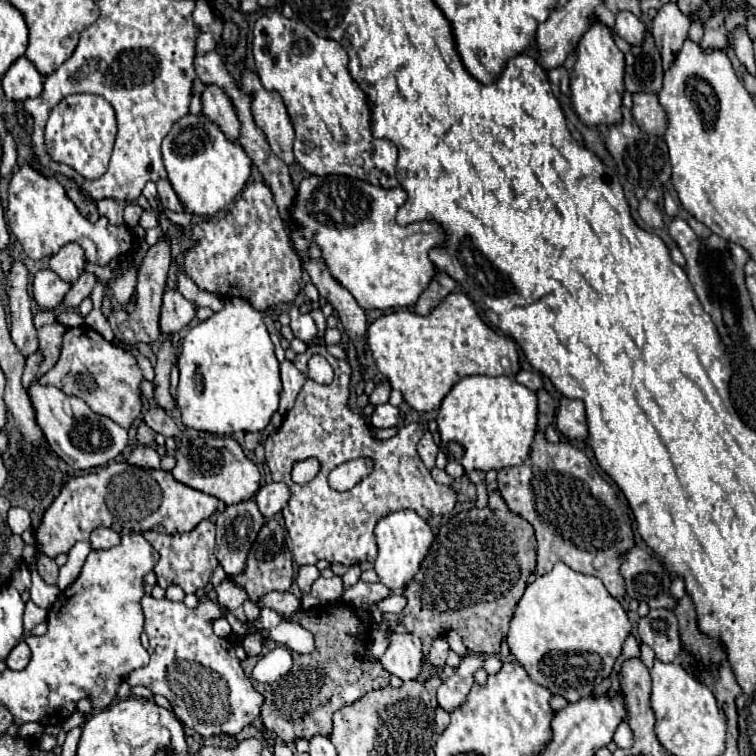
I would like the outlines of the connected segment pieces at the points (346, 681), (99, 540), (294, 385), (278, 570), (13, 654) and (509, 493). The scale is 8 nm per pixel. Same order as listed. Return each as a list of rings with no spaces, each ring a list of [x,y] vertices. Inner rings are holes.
[[[344,603],[318,605],[298,613],[296,621],[314,635],[314,651],[308,655],[292,653],[292,669],[272,685],[252,679],[256,691],[264,695],[264,705],[260,707],[262,723],[284,743],[292,743],[296,739],[312,739],[314,735],[330,735],[334,711],[354,703],[372,689],[388,687],[390,681],[390,673],[380,663],[368,661],[366,627],[352,613],[352,607]],[[356,645],[364,647],[364,657],[356,653]]]
[[[98,527],[90,533],[90,549],[110,549],[114,545],[120,543],[120,535],[114,533],[112,529],[106,527]]]
[[[284,360],[284,363],[280,363],[280,373],[282,373],[282,383],[284,383],[284,391],[282,391],[282,397],[280,397],[280,415],[284,415],[286,411],[292,409],[294,401],[296,401],[296,395],[300,393],[304,381],[306,381],[306,375],[300,373],[292,361]]]
[[[270,519],[264,523],[264,527],[260,529],[250,553],[248,553],[248,563],[246,563],[246,571],[232,577],[232,581],[236,585],[240,585],[246,593],[248,593],[248,599],[252,603],[258,603],[266,593],[270,591],[276,591],[278,587],[274,585],[274,581],[280,581],[280,579],[286,579],[286,587],[284,591],[290,589],[292,581],[294,581],[294,561],[292,561],[292,553],[288,551],[286,543],[284,543],[284,527],[276,521],[276,519]]]
[[[20,641],[20,643],[10,651],[10,655],[6,657],[6,665],[8,665],[8,669],[12,669],[12,671],[24,669],[24,667],[28,665],[28,661],[30,661],[30,649],[28,649],[28,645],[26,645],[24,641]]]
[[[536,433],[530,457],[522,465],[498,471],[498,491],[508,503],[508,509],[534,527],[538,539],[536,571],[540,575],[552,571],[560,559],[578,573],[598,577],[612,597],[622,599],[626,587],[618,569],[622,565],[622,553],[634,545],[630,513],[620,503],[614,487],[592,467],[580,449],[562,441],[548,443],[544,433]]]

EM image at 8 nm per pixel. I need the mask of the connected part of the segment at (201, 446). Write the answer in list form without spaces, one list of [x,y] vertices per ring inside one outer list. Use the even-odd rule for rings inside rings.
[[[200,433],[200,435],[192,435],[192,437],[184,435],[178,441],[176,461],[178,461],[178,465],[172,471],[176,481],[180,481],[180,483],[184,483],[184,485],[188,485],[192,489],[198,489],[202,493],[208,493],[208,495],[224,501],[226,505],[248,501],[260,487],[260,471],[258,471],[258,467],[244,455],[242,447],[232,437],[214,437],[214,435],[208,435],[208,433]]]

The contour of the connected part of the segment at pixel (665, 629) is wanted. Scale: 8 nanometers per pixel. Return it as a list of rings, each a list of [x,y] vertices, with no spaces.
[[[650,609],[638,623],[640,641],[650,645],[662,663],[674,663],[680,657],[678,621],[670,609]]]

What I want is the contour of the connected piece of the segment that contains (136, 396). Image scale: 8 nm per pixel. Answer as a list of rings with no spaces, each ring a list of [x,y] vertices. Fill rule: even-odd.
[[[82,325],[66,329],[56,365],[48,373],[44,373],[38,379],[38,383],[52,385],[60,391],[72,391],[70,395],[84,399],[94,413],[110,417],[114,423],[128,429],[132,421],[140,417],[142,411],[142,401],[140,401],[142,379],[144,377],[136,365],[136,359],[130,353],[116,347],[114,343],[108,343],[92,327]]]

